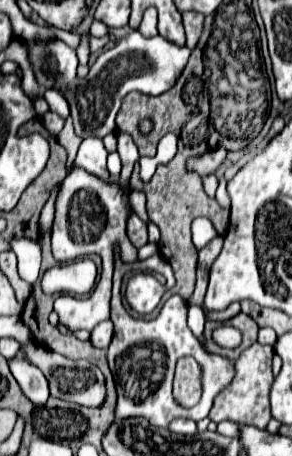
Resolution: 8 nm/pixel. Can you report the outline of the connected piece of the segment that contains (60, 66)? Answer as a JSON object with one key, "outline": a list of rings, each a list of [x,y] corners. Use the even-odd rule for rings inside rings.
{"outline":[[[132,31],[130,35],[120,39],[116,47],[98,55],[88,75],[84,79],[78,79],[76,51],[68,47],[64,41],[56,39],[52,43],[28,43],[28,47],[38,83],[44,89],[60,87],[66,93],[66,99],[72,109],[76,135],[82,139],[86,137],[104,139],[106,135],[116,131],[116,115],[120,111],[120,103],[124,95],[128,95],[130,91],[144,91],[146,95],[162,95],[170,91],[170,87],[174,87],[178,75],[184,71],[190,57],[188,47],[178,47],[176,43],[164,39],[162,35],[142,37],[138,31]]]}

